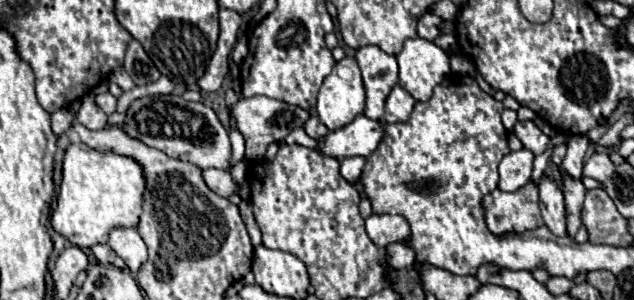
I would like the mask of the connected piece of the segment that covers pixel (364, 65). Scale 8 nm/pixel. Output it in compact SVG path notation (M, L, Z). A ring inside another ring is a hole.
M364 46L356 52L356 62L366 88L364 116L380 122L384 118L384 102L398 82L396 58L376 46Z

